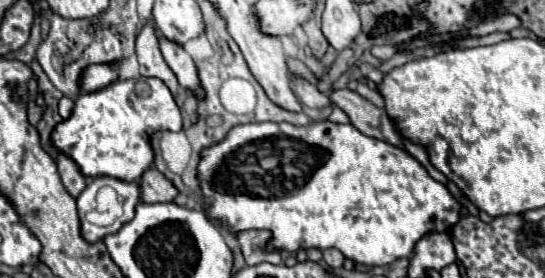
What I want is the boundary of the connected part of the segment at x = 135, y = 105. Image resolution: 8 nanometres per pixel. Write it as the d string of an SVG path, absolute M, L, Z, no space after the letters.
M144 79L150 95L136 95L136 81L114 81L108 89L82 93L70 119L56 125L52 141L60 153L70 155L86 177L110 175L122 181L138 181L154 163L150 137L156 131L182 131L182 111L160 79Z

